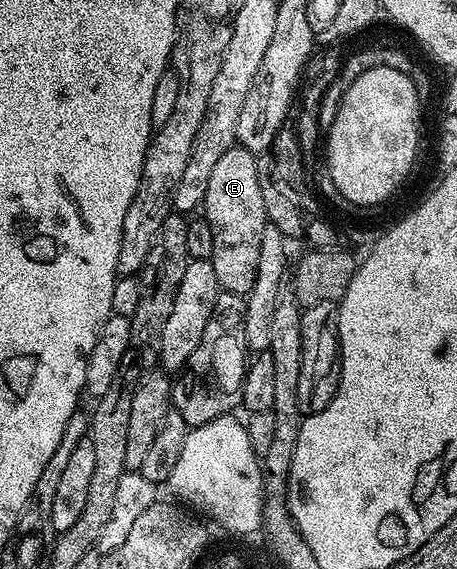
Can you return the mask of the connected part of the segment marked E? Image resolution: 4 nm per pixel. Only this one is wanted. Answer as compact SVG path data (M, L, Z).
M234 147L225 151L213 168L209 185L205 190L203 202L206 204L206 218L213 231L213 255L209 260L213 263L213 271L217 271L220 290L228 293L246 295L251 292L257 275L257 255L261 252L261 235L269 224L265 211L265 199L261 199L261 183L259 182L259 162L256 154L248 149Z

